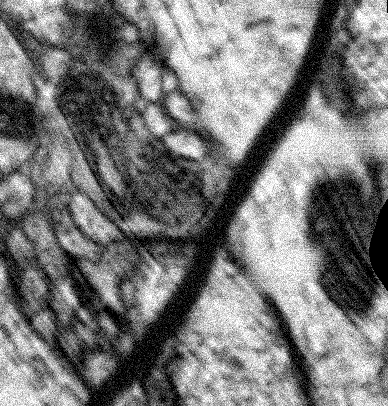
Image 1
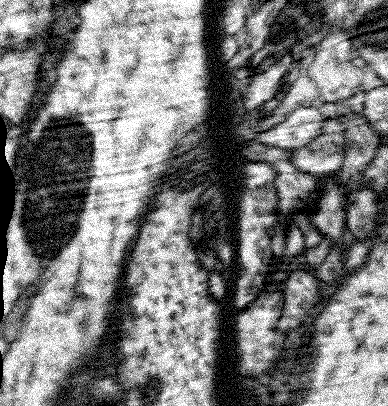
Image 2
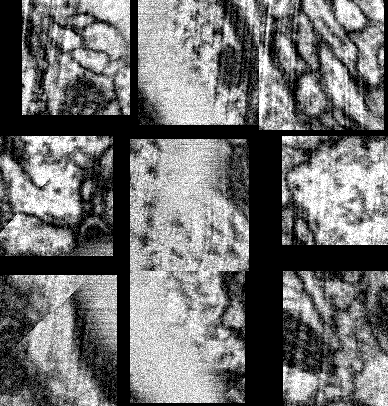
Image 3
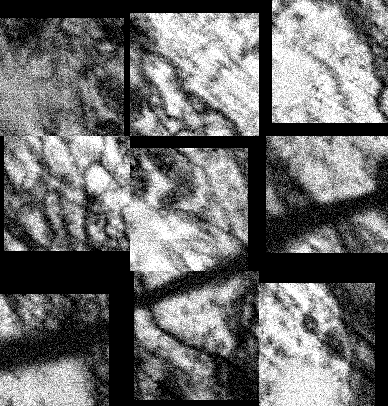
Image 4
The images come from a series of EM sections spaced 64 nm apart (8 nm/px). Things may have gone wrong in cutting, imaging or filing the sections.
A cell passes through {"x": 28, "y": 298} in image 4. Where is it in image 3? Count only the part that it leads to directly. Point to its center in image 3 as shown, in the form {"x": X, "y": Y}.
{"x": 310, "y": 92}

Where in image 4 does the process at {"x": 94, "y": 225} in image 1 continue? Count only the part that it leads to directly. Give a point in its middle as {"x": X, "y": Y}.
{"x": 96, "y": 182}

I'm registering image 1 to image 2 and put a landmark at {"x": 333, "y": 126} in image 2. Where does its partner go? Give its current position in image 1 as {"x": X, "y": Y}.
{"x": 60, "y": 207}

